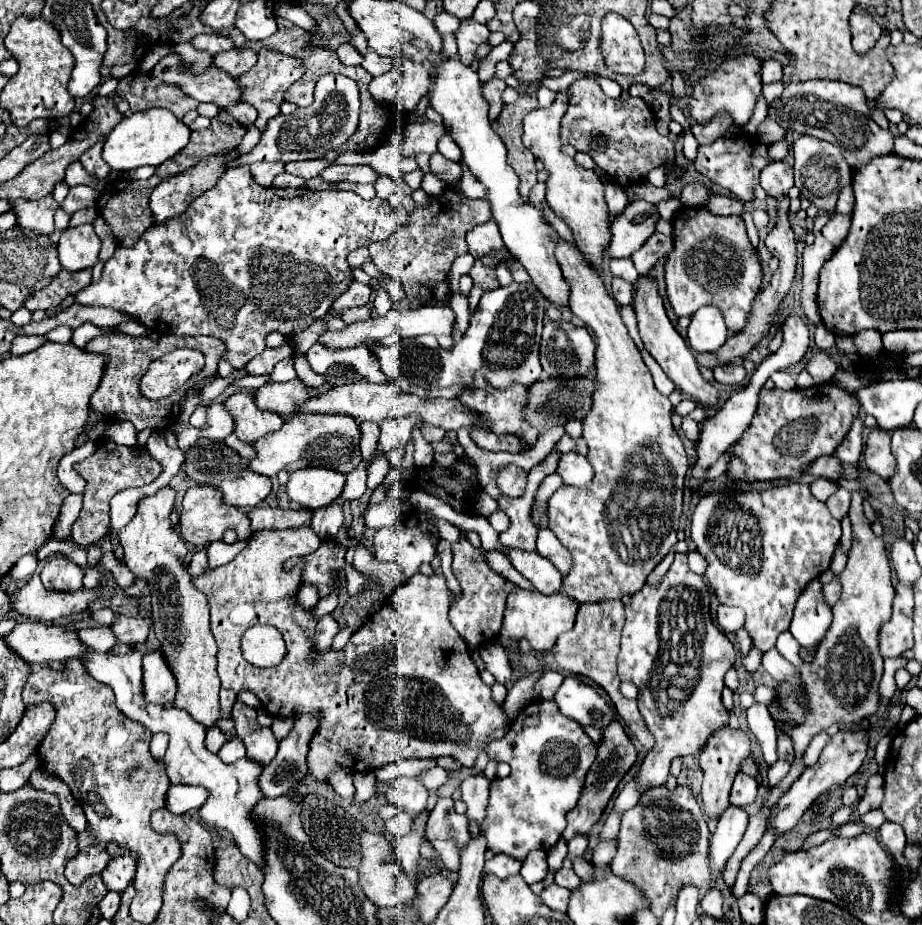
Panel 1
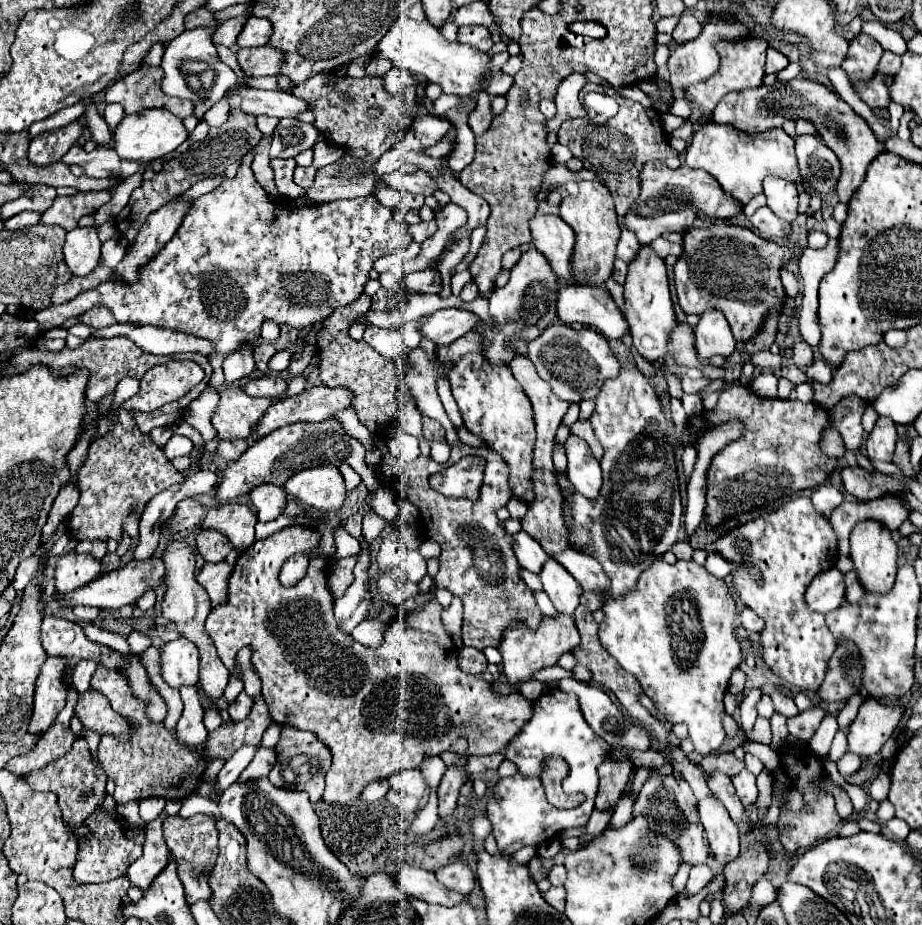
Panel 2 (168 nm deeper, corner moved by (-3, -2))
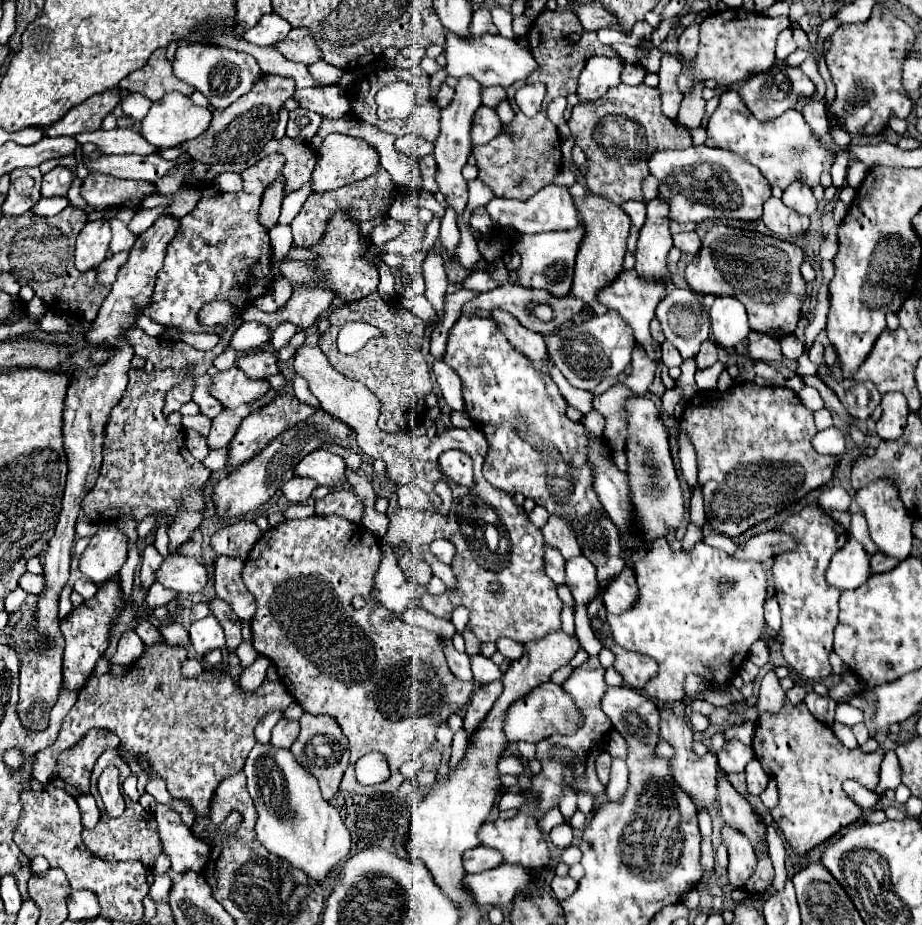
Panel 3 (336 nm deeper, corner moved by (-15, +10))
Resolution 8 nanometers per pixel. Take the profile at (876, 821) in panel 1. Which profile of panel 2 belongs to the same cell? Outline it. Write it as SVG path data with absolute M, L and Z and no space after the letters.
M885 799L885 801L879 803L879 809L877 809L875 815L877 815L877 821L879 821L879 823L887 823L889 819L895 817L895 809L893 809L893 805Z

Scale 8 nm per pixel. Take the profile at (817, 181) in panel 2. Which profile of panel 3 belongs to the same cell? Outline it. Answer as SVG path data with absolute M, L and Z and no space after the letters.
M807 97L807 103L803 105L803 117L805 117L805 121L811 125L811 129L821 137L821 141L825 143L825 147L837 155L837 153L839 153L839 147L837 147L837 143L827 135L829 125L827 125L827 117L825 117L825 103Z

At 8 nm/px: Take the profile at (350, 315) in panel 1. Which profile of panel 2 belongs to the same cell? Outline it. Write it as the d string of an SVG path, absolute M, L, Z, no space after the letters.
M367 325L363 339L377 351L381 353L385 359L389 361L408 361L408 348L401 339L401 333L397 329L383 329L383 327L375 327L375 325Z

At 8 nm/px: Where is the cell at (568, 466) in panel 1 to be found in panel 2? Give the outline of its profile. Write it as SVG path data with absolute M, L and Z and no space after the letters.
M579 437L567 439L567 479L581 495L597 499L601 489L601 467L599 461L591 455L589 445Z

